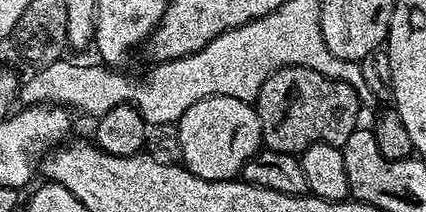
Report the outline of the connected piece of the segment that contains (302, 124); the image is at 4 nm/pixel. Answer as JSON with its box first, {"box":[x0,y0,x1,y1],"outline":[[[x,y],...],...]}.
{"box":[253,66,361,154],"outline":[[[284,66],[274,69],[259,87],[253,107],[261,122],[262,147],[272,152],[301,154],[314,144],[342,148],[349,134],[361,124],[361,105],[353,86],[325,78],[325,74],[308,68]]]}

